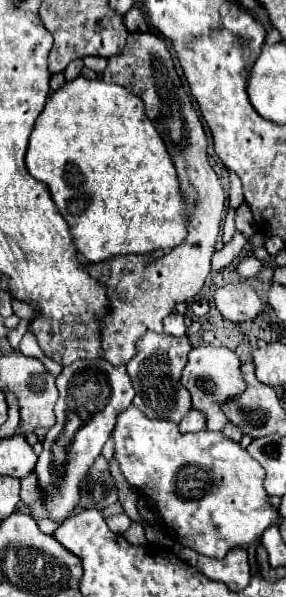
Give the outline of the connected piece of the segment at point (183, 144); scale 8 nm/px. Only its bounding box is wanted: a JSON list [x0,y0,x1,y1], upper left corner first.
[88,31,226,365]

